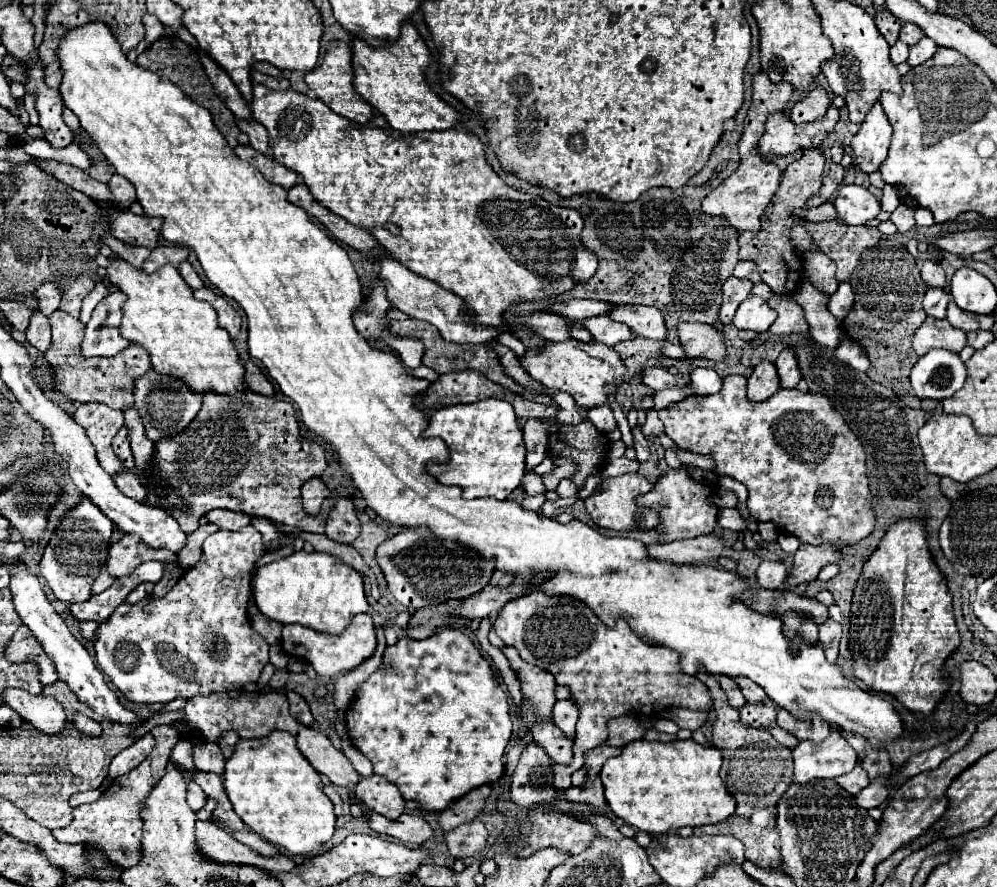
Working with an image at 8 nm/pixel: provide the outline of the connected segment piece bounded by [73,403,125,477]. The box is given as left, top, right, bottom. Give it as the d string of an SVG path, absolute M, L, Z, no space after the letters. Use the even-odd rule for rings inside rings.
M85 403L73 415L75 415L75 421L79 421L79 425L85 427L91 443L95 445L101 467L111 477L115 473L121 473L125 467L123 467L123 461L115 455L111 441L115 433L123 427L123 413L103 403Z

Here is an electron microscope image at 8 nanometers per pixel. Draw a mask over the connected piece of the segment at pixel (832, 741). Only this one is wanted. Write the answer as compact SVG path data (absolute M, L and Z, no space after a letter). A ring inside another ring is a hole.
M833 729L823 743L803 741L793 749L795 763L795 783L807 783L809 779L839 777L849 773L857 765L857 753L847 743L847 739Z

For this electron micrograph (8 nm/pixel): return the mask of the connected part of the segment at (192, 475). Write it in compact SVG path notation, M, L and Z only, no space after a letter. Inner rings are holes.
M247 391L247 401L251 407L207 393L199 415L183 433L155 443L155 469L159 469L155 473L165 479L167 485L175 485L191 505L191 511L171 515L185 533L193 533L199 517L217 507L251 517L267 517L311 533L323 533L331 505L325 501L317 517L307 517L297 499L301 497L301 483L325 471L325 451L317 443L301 437L297 413L289 401L251 391ZM265 493L271 505L265 505Z

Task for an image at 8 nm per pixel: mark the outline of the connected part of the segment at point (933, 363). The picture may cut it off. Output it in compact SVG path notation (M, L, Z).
M931 349L927 355L923 355L917 365L911 369L911 387L915 389L915 395L925 399L947 399L951 397L955 391L959 391L965 383L965 377L967 377L967 367L965 363L961 361L961 357L957 353L947 353L945 349Z

